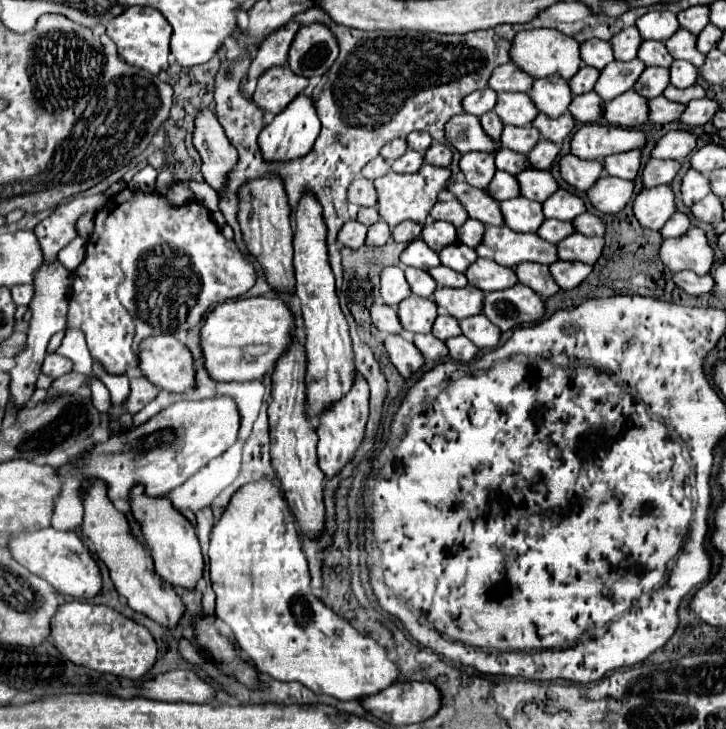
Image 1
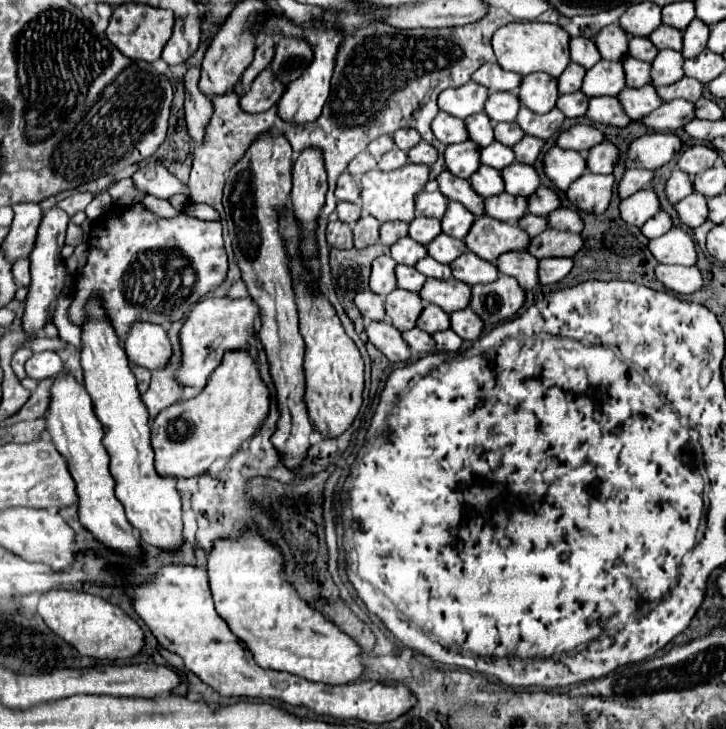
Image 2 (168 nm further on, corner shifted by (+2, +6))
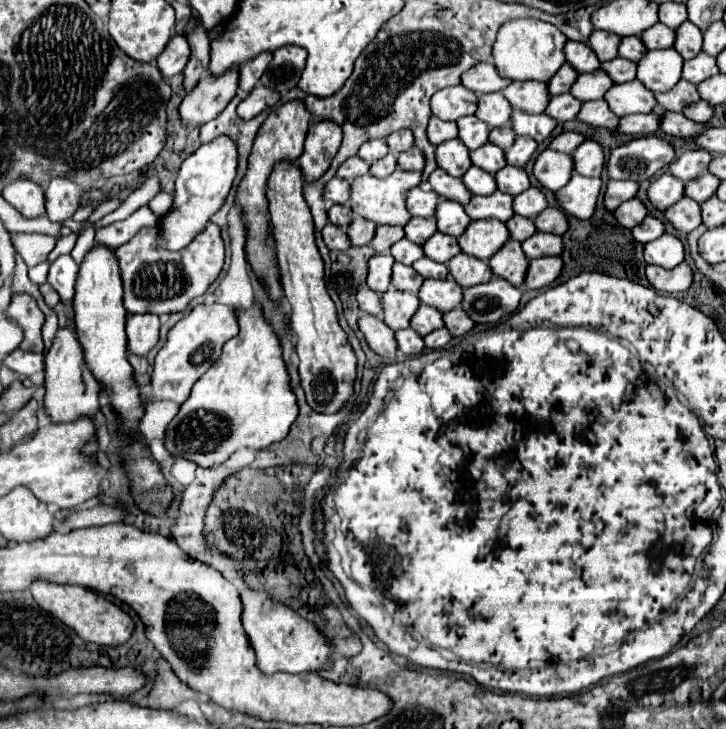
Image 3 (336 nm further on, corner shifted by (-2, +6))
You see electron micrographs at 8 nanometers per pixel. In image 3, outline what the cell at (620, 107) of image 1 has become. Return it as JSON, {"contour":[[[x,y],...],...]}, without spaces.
{"contour":[[[592,100],[592,102],[582,102],[582,108],[576,116],[580,122],[588,126],[604,126],[608,130],[614,130],[618,126],[618,116],[610,112],[606,100]]]}

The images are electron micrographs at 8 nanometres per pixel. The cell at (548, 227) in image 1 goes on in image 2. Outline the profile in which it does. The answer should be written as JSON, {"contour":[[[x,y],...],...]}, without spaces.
{"contour":[[[526,214],[520,222],[518,222],[520,228],[524,228],[532,238],[538,236],[540,232],[548,230],[548,220],[544,216],[532,216],[532,214]]]}

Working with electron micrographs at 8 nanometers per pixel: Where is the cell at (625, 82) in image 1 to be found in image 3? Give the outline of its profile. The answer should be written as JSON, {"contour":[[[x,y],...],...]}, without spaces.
{"contour":[[[594,70],[588,74],[578,74],[576,82],[570,88],[570,94],[580,102],[586,100],[600,100],[614,82],[604,70]]]}

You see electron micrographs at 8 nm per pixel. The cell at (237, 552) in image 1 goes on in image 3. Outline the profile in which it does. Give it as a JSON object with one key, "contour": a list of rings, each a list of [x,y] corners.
{"contour":[[[244,588],[240,596],[244,604],[242,612],[244,630],[250,638],[250,644],[256,650],[256,664],[262,674],[266,676],[278,672],[300,674],[300,672],[330,668],[332,648],[328,644],[328,638],[312,622],[300,618],[286,604],[274,604],[272,600],[268,600],[266,592],[254,592],[250,588]]]}

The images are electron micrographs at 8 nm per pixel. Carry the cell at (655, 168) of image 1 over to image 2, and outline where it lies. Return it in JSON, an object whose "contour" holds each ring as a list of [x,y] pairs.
{"contour":[[[630,168],[626,170],[624,178],[618,184],[618,194],[620,198],[628,198],[634,192],[642,190],[642,188],[650,188],[650,182],[654,178],[654,170],[646,170],[646,168]]]}

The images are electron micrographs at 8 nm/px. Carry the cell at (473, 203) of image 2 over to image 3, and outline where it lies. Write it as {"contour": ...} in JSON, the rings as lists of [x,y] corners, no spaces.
{"contour":[[[436,168],[430,178],[428,178],[432,190],[440,196],[440,198],[446,198],[446,200],[454,200],[454,202],[460,202],[462,206],[466,206],[472,198],[472,194],[466,190],[464,182],[460,178],[452,178],[450,174],[446,174],[444,170]]]}

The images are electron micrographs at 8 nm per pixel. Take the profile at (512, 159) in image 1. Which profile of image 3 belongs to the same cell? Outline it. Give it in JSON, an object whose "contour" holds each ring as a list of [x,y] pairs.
{"contour":[[[484,144],[482,148],[470,152],[470,160],[474,166],[490,172],[490,174],[496,174],[500,168],[506,166],[506,158],[504,158],[504,150],[494,146],[494,144]]]}

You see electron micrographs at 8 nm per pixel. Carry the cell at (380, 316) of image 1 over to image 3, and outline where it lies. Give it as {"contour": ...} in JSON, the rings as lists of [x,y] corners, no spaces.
{"contour":[[[364,286],[358,294],[356,294],[356,300],[358,300],[358,308],[362,312],[368,312],[372,316],[382,316],[382,300],[380,300],[380,294],[370,290],[368,286]]]}

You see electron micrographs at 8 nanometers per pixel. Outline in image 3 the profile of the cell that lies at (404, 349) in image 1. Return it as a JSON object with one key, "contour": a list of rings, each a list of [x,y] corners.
{"contour":[[[362,314],[358,320],[358,328],[364,334],[368,346],[372,348],[372,352],[380,354],[386,360],[396,360],[396,340],[394,340],[394,332],[390,328],[386,328],[386,324],[370,314]]]}

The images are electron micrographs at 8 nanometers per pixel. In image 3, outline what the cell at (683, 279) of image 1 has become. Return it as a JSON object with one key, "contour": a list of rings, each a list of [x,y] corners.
{"contour":[[[686,262],[678,264],[678,268],[672,268],[672,270],[648,264],[646,266],[646,278],[654,290],[666,292],[666,294],[676,294],[676,292],[684,292],[690,288],[692,270]]]}

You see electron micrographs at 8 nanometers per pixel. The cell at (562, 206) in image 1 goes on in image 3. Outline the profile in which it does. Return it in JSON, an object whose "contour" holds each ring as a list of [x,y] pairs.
{"contour":[[[528,188],[526,192],[522,192],[514,198],[514,214],[520,214],[526,218],[538,216],[546,206],[548,206],[548,202],[538,188]]]}

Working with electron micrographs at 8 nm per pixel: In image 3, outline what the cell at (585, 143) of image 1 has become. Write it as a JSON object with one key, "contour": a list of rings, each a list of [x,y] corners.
{"contour":[[[562,132],[550,142],[550,148],[556,152],[572,154],[578,148],[578,144],[582,144],[582,140],[584,140],[584,136],[578,132]]]}

